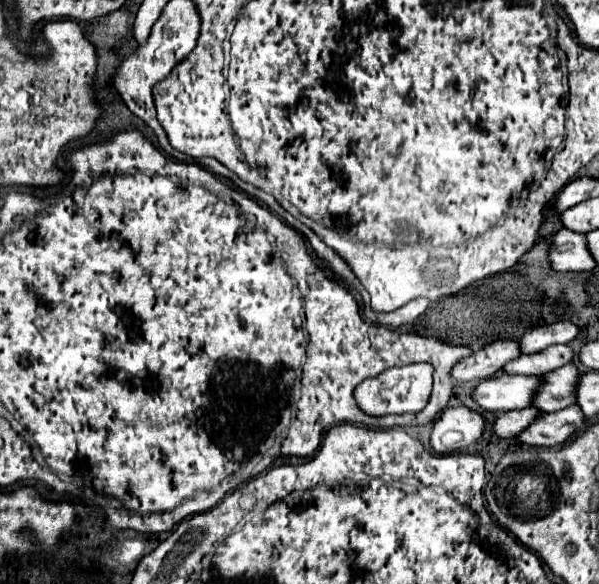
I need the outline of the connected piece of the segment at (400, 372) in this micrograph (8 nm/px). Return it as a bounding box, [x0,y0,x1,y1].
[354,363,432,417]

